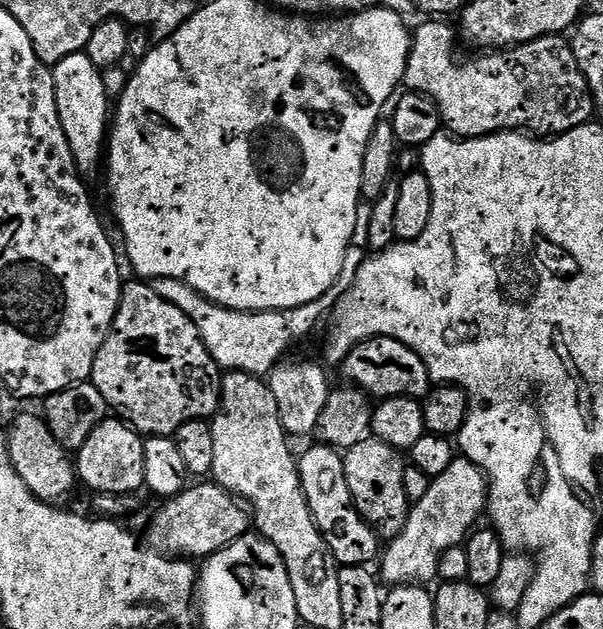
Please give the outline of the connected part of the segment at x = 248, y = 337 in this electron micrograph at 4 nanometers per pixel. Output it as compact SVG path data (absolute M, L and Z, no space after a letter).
M360 242L352 243L346 250L346 262L342 266L342 274L338 274L334 286L330 286L330 290L326 290L322 298L306 306L294 306L290 310L277 312L230 310L212 300L207 300L186 282L178 282L174 278L153 280L151 285L158 298L166 298L170 306L178 306L178 310L182 310L182 314L186 314L186 318L190 318L190 322L198 326L198 334L219 368L224 372L245 372L251 376L264 378L289 355L287 352L291 344L306 339L319 326L320 319L324 315L327 317L335 309L336 303L350 290L350 286L354 286L354 278L358 278L358 270L365 259L365 245Z

